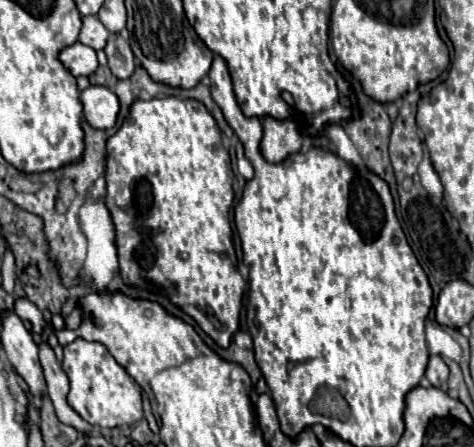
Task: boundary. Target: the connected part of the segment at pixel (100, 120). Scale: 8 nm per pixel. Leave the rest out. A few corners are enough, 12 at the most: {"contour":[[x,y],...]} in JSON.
{"contour":[[106,86],[80,92],[92,128],[112,128],[120,110]]}

